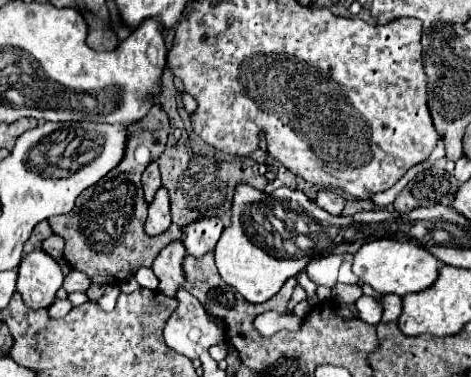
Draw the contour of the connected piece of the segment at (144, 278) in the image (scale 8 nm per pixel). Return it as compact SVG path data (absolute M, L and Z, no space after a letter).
M140 269L140 271L136 273L136 281L138 281L140 287L144 287L144 289L156 289L158 283L160 283L152 269Z

